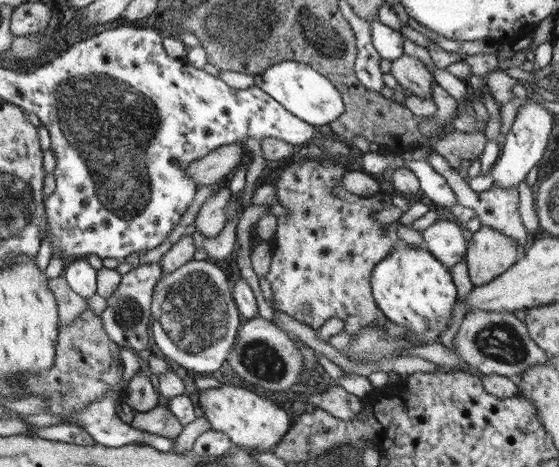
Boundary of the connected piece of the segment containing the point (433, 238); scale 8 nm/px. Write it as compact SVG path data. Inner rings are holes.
M438 220L436 223L421 229L424 241L428 244L427 250L449 269L454 267L459 261L462 261L467 253L463 232L464 229L457 221L452 222L450 220Z

